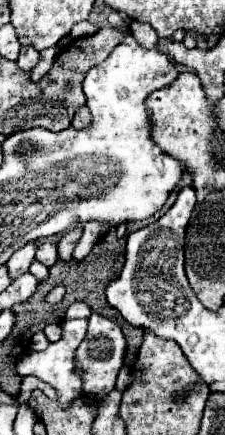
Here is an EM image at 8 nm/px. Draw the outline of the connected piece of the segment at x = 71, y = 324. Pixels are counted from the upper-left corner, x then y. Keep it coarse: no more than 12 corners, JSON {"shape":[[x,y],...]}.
{"shape":[[88,319],[62,322],[62,338],[26,352],[18,374],[38,376],[68,406],[82,396],[74,350]]}

